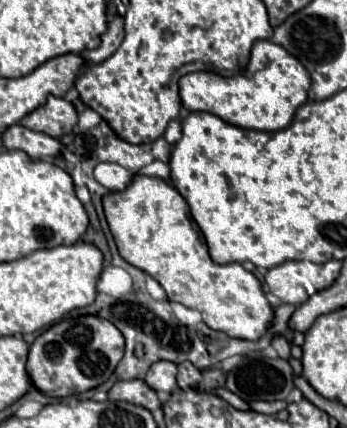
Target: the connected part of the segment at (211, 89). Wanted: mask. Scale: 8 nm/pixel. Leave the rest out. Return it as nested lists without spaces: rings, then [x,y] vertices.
[[[256,41],[252,47],[250,63],[244,73],[234,77],[220,77],[212,71],[186,73],[178,81],[182,105],[188,111],[208,111],[242,129],[280,131],[294,121],[294,113],[306,103],[310,77],[304,65],[296,61],[284,47],[272,41]]]

